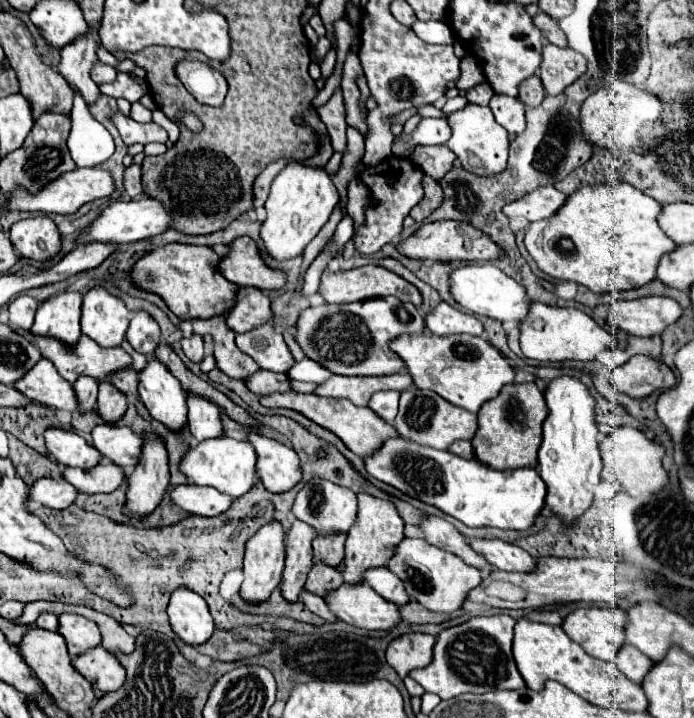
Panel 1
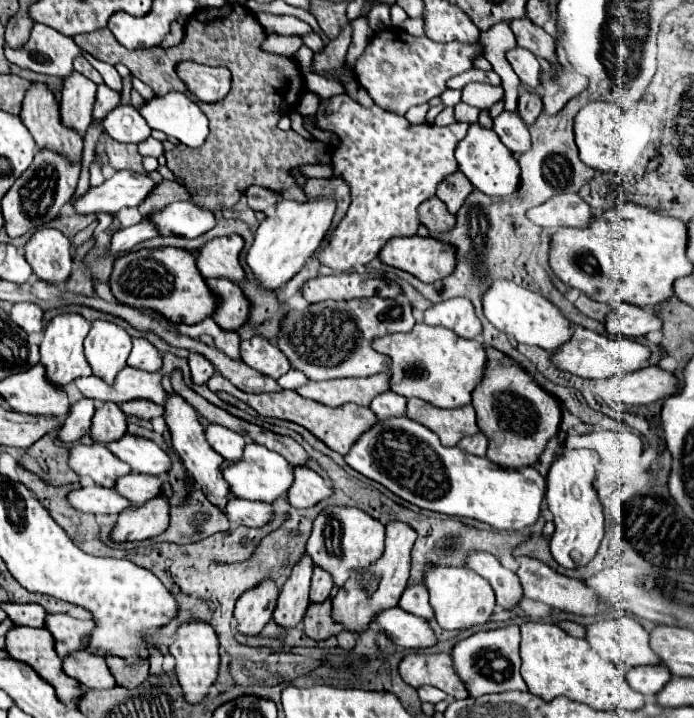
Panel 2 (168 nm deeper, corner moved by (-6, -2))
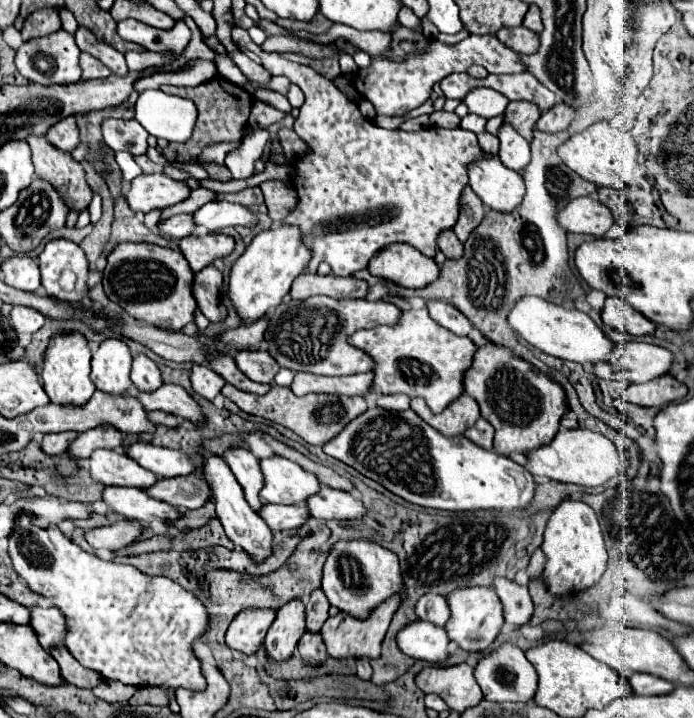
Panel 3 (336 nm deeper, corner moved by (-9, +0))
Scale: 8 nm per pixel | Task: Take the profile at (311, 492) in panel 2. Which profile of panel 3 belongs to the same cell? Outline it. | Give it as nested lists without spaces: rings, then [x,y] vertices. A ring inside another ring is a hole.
[[[321,485],[319,493],[307,499],[307,507],[317,519],[359,519],[365,513],[363,503],[355,495],[327,485]]]

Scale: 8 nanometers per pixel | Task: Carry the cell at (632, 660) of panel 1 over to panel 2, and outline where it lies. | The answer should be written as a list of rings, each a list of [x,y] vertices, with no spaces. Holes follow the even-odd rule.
[[[648,665],[648,667],[634,667],[626,673],[630,687],[646,697],[652,697],[662,691],[662,687],[670,681],[670,671],[666,665]]]

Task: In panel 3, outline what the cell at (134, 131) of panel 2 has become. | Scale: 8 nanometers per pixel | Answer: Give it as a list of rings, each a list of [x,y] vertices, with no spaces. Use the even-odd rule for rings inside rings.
[[[105,119],[101,131],[103,141],[113,151],[127,151],[131,155],[141,155],[147,151],[149,133],[137,119]]]

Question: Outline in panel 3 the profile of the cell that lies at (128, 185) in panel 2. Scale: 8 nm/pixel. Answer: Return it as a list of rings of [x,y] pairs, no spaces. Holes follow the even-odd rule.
[[[163,173],[139,175],[131,181],[131,187],[123,197],[133,211],[149,213],[151,209],[165,209],[189,197],[191,189],[183,181],[175,181]]]

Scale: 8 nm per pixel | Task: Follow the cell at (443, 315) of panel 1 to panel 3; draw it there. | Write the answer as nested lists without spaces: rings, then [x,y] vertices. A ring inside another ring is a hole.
[[[429,301],[427,307],[433,321],[451,329],[457,335],[469,335],[469,331],[473,329],[473,323],[455,305],[449,305],[447,301]]]

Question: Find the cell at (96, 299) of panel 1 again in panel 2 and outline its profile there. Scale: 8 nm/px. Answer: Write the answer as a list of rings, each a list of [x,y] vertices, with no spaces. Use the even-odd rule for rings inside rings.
[[[108,321],[92,323],[92,329],[84,343],[84,355],[92,367],[92,373],[106,383],[114,383],[118,371],[126,367],[130,349],[130,335],[122,327]]]

